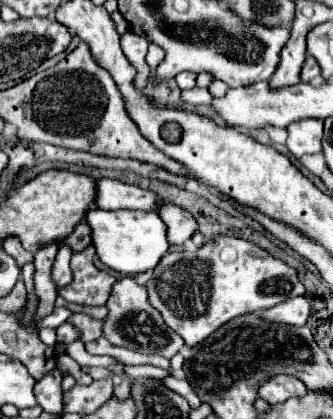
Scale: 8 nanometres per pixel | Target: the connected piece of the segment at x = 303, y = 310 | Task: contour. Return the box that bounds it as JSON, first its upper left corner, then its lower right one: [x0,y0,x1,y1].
[263,296,311,326]

